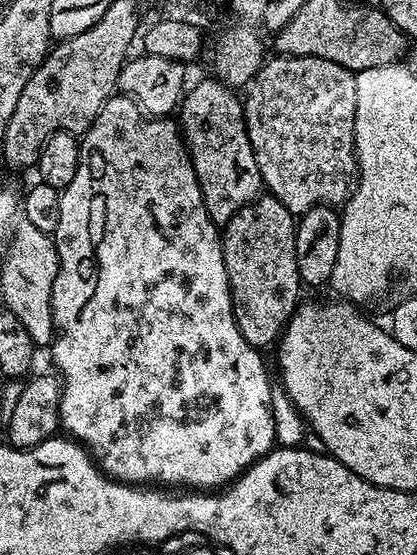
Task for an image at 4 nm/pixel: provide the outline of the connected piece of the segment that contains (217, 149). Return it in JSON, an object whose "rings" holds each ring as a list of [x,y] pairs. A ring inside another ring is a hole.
{"rings":[[[216,78],[208,79],[199,81],[194,88],[192,85],[182,95],[179,105],[179,127],[181,139],[185,142],[185,149],[189,151],[189,157],[193,163],[209,216],[214,224],[223,226],[234,214],[243,210],[243,206],[247,206],[252,200],[256,200],[258,196],[262,195],[263,185],[259,166],[255,162],[255,150],[251,146],[251,138],[247,134],[245,106],[242,97],[236,96],[233,93],[236,91],[230,85],[222,84]]]}

